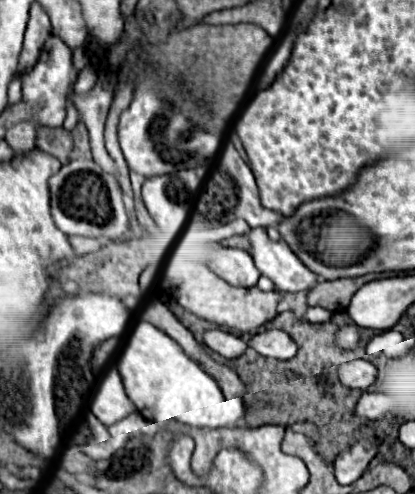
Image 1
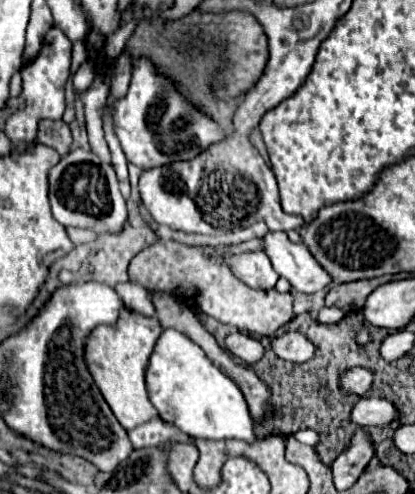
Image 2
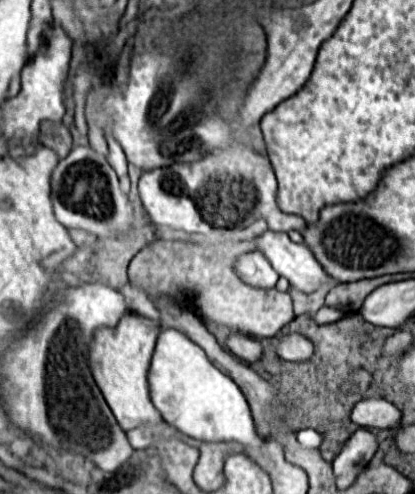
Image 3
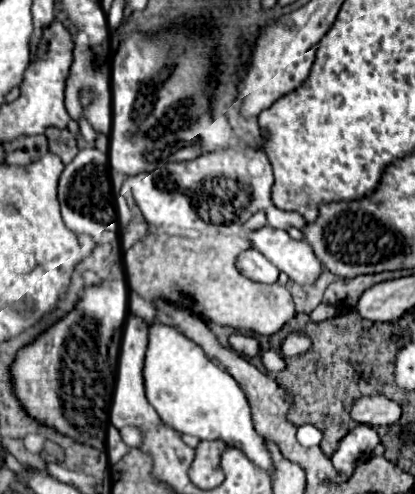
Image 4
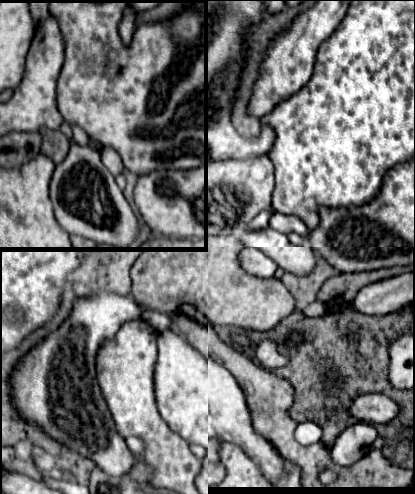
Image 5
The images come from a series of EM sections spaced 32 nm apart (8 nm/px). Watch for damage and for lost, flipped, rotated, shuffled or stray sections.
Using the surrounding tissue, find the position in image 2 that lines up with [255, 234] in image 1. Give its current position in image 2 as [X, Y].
[275, 237]

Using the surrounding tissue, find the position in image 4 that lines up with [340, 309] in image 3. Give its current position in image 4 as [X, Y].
[338, 305]

